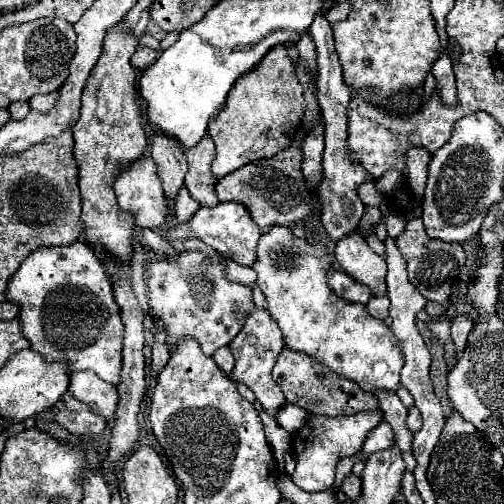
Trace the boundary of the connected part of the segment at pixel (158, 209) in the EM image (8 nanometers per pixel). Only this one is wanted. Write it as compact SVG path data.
M151 156L139 158L139 162L133 162L131 168L127 168L113 184L113 190L117 194L119 206L131 214L135 214L135 224L141 228L159 228L165 224L165 218L169 214L169 202L165 198L165 192L161 188L161 180L155 172L155 162Z

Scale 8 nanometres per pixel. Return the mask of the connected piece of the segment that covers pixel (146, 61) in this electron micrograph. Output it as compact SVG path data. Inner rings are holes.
M137 46L135 54L131 56L131 64L137 68L137 70L143 70L147 66L151 66L155 60L157 60L159 52L157 50L151 50L151 48L145 48L145 46Z

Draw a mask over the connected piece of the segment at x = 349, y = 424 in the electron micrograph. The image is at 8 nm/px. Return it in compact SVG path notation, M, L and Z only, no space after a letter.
M359 412L353 416L309 416L303 430L293 436L293 448L297 456L297 468L293 472L293 482L307 492L319 492L333 486L337 460L343 456L353 456L359 452L367 432L383 420L381 412Z

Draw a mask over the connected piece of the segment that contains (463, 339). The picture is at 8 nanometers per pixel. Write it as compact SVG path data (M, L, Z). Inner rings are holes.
M469 314L455 316L455 320L451 324L451 336L453 336L453 342L457 346L457 352L463 352L463 348L467 344L467 334L473 326L475 326L475 320Z

